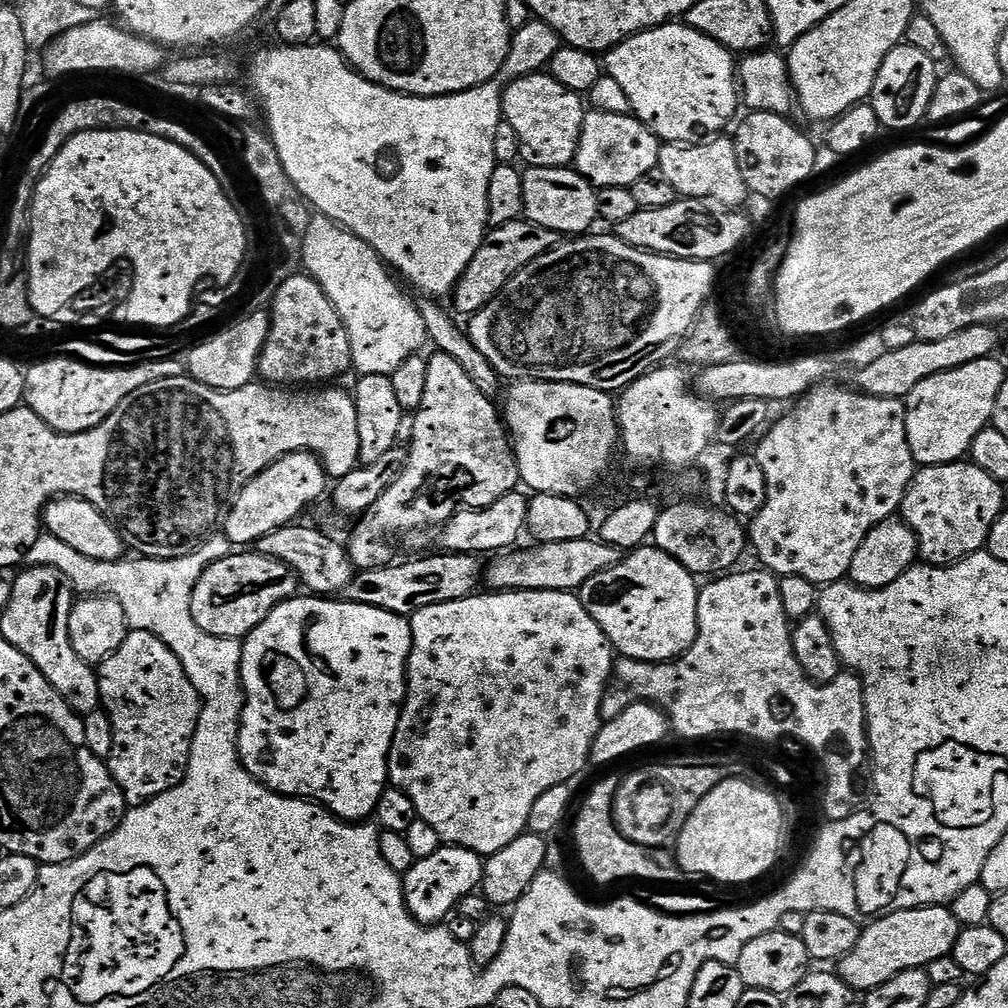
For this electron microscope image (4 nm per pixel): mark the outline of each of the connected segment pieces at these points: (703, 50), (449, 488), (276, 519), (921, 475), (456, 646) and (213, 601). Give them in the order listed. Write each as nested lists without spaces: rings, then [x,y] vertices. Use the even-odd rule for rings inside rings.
[[[669,22],[636,33],[629,40],[623,40],[618,47],[609,48],[602,64],[607,75],[615,78],[621,84],[626,98],[630,98],[631,115],[642,121],[661,142],[700,142],[713,134],[723,133],[724,127],[737,119],[736,107],[741,107],[742,97],[738,91],[738,64],[733,53],[714,42],[714,38],[683,22]]]
[[[433,351],[433,356],[427,357],[426,394],[422,398],[422,406],[416,409],[414,415],[414,438],[408,448],[408,461],[398,474],[394,486],[374,502],[368,511],[355,521],[356,529],[352,537],[346,540],[348,557],[357,569],[382,568],[393,563],[392,548],[388,545],[388,536],[396,536],[399,532],[416,532],[419,528],[428,528],[431,524],[443,526],[450,517],[456,515],[459,508],[485,508],[508,492],[517,491],[521,483],[520,471],[516,465],[514,445],[506,431],[506,425],[498,411],[497,405],[488,400],[466,378],[466,370],[454,362],[444,352]]]
[[[292,452],[258,474],[238,494],[222,525],[223,535],[234,546],[252,546],[266,534],[293,523],[307,504],[312,504],[329,487],[330,477],[311,452]]]
[[[971,462],[929,464],[921,467],[913,476],[899,510],[899,515],[910,526],[910,530],[914,530],[920,547],[919,559],[925,564],[947,566],[981,551],[987,545],[994,522],[1005,511],[1004,492],[1005,485],[990,478],[986,470],[978,470],[978,466]]]
[[[492,590],[487,594],[489,596],[473,594],[461,600],[455,600],[454,602],[442,602],[434,606],[419,608],[416,613],[410,617],[410,623],[412,625],[412,653],[408,656],[408,690],[404,693],[404,706],[400,710],[400,721],[396,727],[396,733],[394,734],[392,745],[388,751],[388,778],[391,787],[401,788],[410,798],[410,802],[414,802],[414,810],[416,811],[417,817],[426,822],[430,822],[430,827],[438,833],[438,838],[445,845],[465,848],[471,852],[476,852],[482,858],[492,856],[498,850],[510,846],[510,842],[514,842],[520,836],[525,835],[528,819],[530,818],[530,810],[534,807],[534,802],[538,802],[538,798],[542,798],[542,794],[546,794],[546,790],[550,790],[550,786],[558,786],[567,780],[576,780],[577,777],[579,777],[579,772],[582,771],[584,767],[589,767],[592,747],[594,746],[594,738],[600,732],[600,725],[602,723],[600,719],[602,698],[612,679],[612,666],[614,663],[614,649],[612,644],[606,638],[604,631],[598,626],[598,622],[594,622],[594,618],[590,618],[586,606],[582,606],[582,602],[576,592]]]
[[[240,550],[211,564],[198,578],[192,595],[194,622],[206,634],[243,641],[278,605],[293,599],[296,588],[298,581],[290,566],[255,550]]]

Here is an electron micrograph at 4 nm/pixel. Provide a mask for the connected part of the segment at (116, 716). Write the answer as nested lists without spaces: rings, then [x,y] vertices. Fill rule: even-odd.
[[[129,631],[128,637],[98,666],[100,677],[100,702],[103,711],[108,713],[114,726],[114,750],[107,758],[108,769],[112,772],[114,782],[124,795],[125,805],[145,804],[158,794],[178,786],[188,769],[190,746],[200,717],[200,696],[194,690],[182,662],[154,634],[149,632]]]

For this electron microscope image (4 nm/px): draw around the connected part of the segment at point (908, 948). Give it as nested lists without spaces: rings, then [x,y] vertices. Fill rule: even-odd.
[[[948,906],[907,908],[873,919],[869,924],[872,925],[861,931],[858,946],[838,962],[840,977],[860,994],[882,986],[882,982],[890,982],[890,978],[902,974],[902,970],[927,969],[930,962],[951,956],[961,930]]]

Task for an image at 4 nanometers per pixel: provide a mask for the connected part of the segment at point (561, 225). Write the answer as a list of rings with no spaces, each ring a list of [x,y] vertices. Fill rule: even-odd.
[[[571,167],[528,168],[523,173],[522,198],[523,215],[546,230],[554,230],[564,238],[576,238],[593,231],[592,223],[597,223],[598,202],[596,189],[586,178],[582,178]]]

